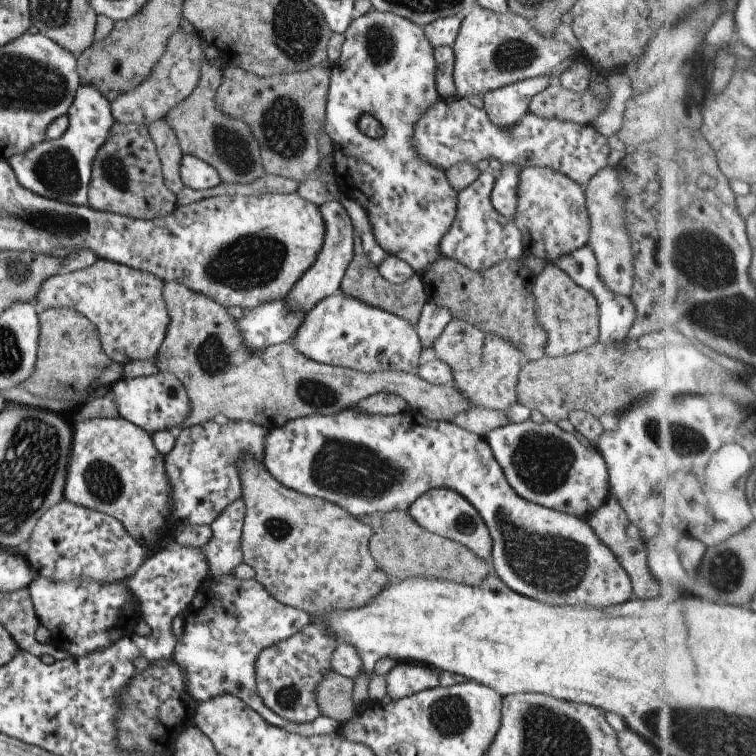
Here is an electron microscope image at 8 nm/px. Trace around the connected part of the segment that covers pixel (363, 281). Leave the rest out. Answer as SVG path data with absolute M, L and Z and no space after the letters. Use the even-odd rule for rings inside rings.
M364 251L353 256L343 276L340 290L351 297L358 298L359 301L366 301L406 319L413 327L418 324L422 307L427 301L425 284L420 275L414 274L411 279L402 284L390 283L380 275L376 265L371 265L371 262L367 261Z

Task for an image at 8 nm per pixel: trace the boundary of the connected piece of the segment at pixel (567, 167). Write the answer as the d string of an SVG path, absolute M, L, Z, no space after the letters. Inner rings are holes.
M456 97L433 103L422 115L415 126L413 147L423 161L444 170L460 161L476 165L488 159L492 164L517 164L522 169L548 167L563 172L583 188L607 165L612 154L607 138L592 125L543 119L530 113L510 129L501 129L489 119L485 110Z

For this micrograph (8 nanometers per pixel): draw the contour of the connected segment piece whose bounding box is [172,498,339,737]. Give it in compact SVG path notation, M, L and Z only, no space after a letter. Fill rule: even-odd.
M242 498L236 499L229 506L225 506L225 509L214 519L214 522L209 524L212 529L212 537L201 548L207 560L208 572L201 584L201 588L197 590L186 610L182 612L184 630L177 638L172 657L185 670L187 691L197 702L204 702L224 693L231 694L238 697L246 706L254 709L268 725L281 728L286 732L303 737L334 734L339 728L339 722L336 722L336 720L328 718L326 715L320 715L309 723L287 721L278 716L273 710L270 710L262 702L258 694L257 674L255 673L255 662L258 654L275 642L284 641L299 630L302 630L311 622L311 616L303 610L298 610L278 602L256 579L233 578L232 570L243 563L241 536L245 526L245 512L245 501Z

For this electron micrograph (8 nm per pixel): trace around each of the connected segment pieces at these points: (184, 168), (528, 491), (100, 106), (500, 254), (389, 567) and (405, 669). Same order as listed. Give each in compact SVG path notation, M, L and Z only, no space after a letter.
M183 154L180 170L182 182L193 189L206 190L223 182L214 167L191 154Z
M528 419L510 423L494 429L485 438L508 484L530 502L587 518L610 494L604 457L594 446L584 446L575 435L562 430L555 422L536 423Z
M79 84L74 102L70 105L68 130L59 139L46 139L34 145L24 154L14 155L9 160L16 180L24 188L40 196L73 205L86 205L92 165L100 147L108 140L112 127L117 120L111 113L111 102L94 85Z
M487 170L458 193L454 222L439 243L439 249L447 259L454 259L471 269L482 270L504 261L517 261L525 255L522 231L510 217L502 216L491 203L494 183L494 171Z
M393 510L387 513L374 513L360 522L368 524L373 530L369 538L369 551L374 562L392 578L444 578L465 585L477 585L492 570L492 565L484 559L478 558L474 551L458 541L437 535L423 529L408 511Z
M396 663L388 672L387 694L392 700L401 699L414 693L439 685L439 672L422 664Z

